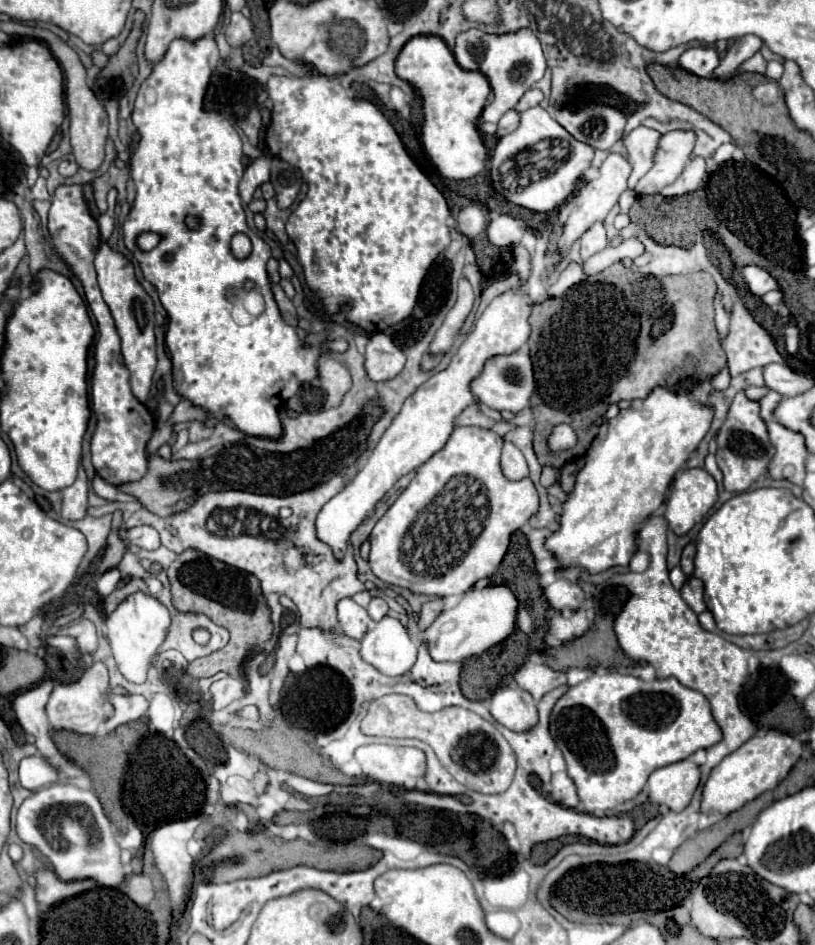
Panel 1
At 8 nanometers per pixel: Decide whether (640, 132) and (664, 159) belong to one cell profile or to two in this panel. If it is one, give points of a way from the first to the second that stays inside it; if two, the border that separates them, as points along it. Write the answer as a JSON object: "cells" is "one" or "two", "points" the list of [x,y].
{"cells":"two","points":[[634,190],[635,185],[639,182],[639,179],[642,179],[649,172],[649,169],[653,167],[654,154],[657,152],[662,136]]}

